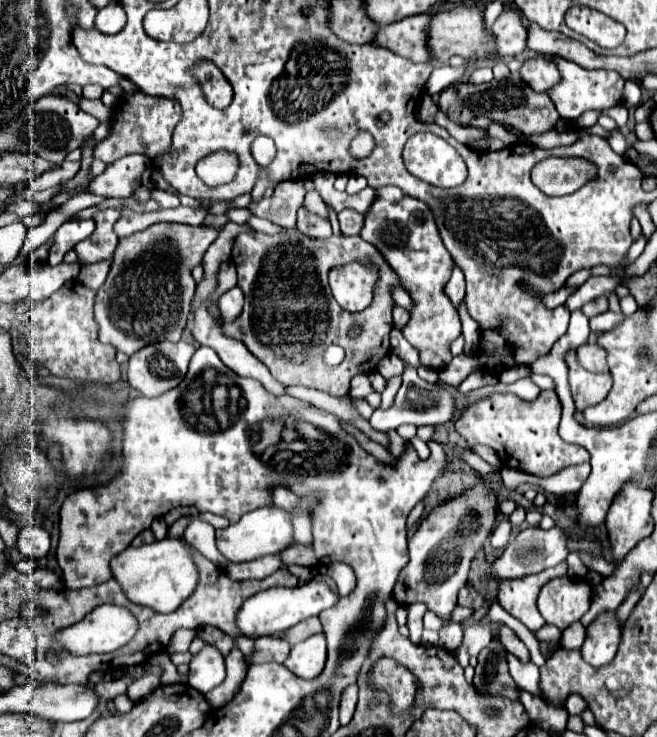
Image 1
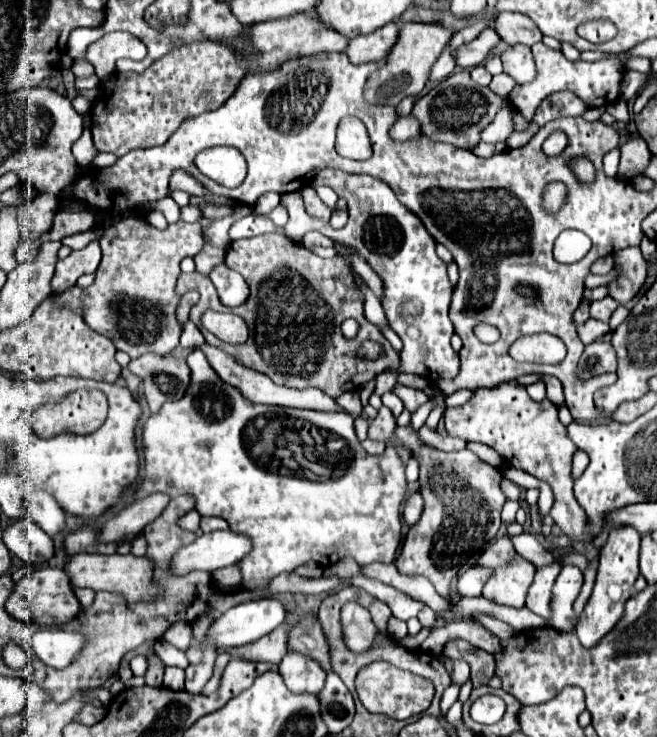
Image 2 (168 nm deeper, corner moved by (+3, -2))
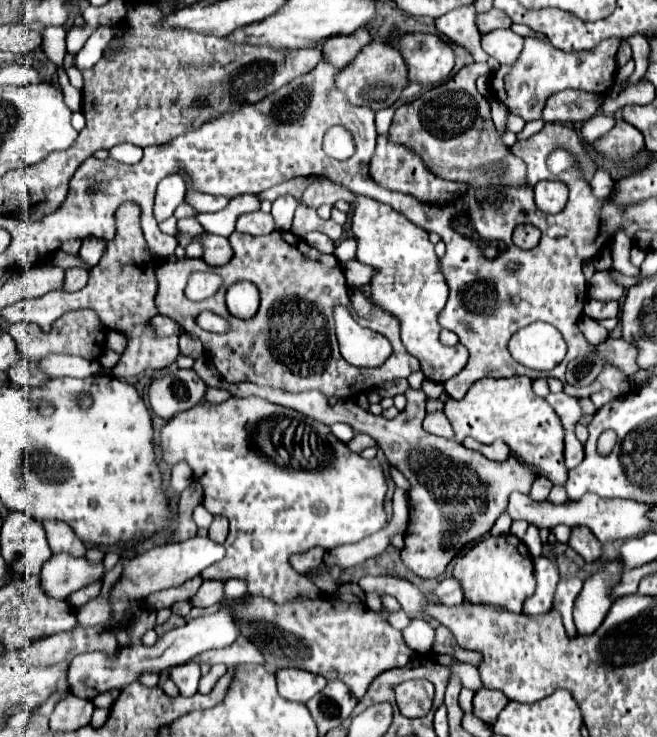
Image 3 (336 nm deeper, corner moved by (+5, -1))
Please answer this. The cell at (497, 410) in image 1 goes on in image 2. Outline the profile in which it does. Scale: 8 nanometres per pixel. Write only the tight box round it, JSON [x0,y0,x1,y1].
[445,381,591,539]

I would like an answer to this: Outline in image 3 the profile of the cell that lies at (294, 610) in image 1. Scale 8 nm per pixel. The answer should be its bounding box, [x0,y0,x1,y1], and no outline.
[69,608,239,700]

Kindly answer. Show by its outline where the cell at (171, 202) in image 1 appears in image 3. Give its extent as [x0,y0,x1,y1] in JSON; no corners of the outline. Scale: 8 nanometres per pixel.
[155,176,187,222]

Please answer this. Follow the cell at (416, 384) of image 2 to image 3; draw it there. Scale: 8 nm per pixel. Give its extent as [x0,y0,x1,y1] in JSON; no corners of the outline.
[155,232,419,398]

